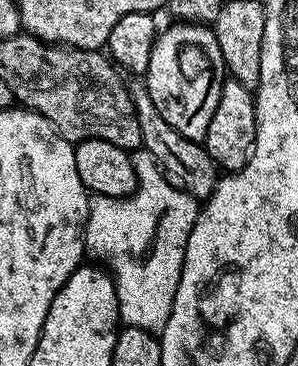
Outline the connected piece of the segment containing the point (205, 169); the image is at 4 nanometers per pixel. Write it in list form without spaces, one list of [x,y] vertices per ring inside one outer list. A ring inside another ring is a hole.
[[[133,84],[130,92],[136,108],[138,127],[142,131],[143,148],[154,155],[156,164],[164,172],[165,179],[172,184],[174,189],[183,189],[184,192],[197,199],[207,199],[216,186],[218,166],[212,162],[203,144],[186,139],[186,135],[174,131],[174,127],[170,127],[170,123],[166,123],[166,119],[158,115],[147,88],[143,84],[136,86]]]

